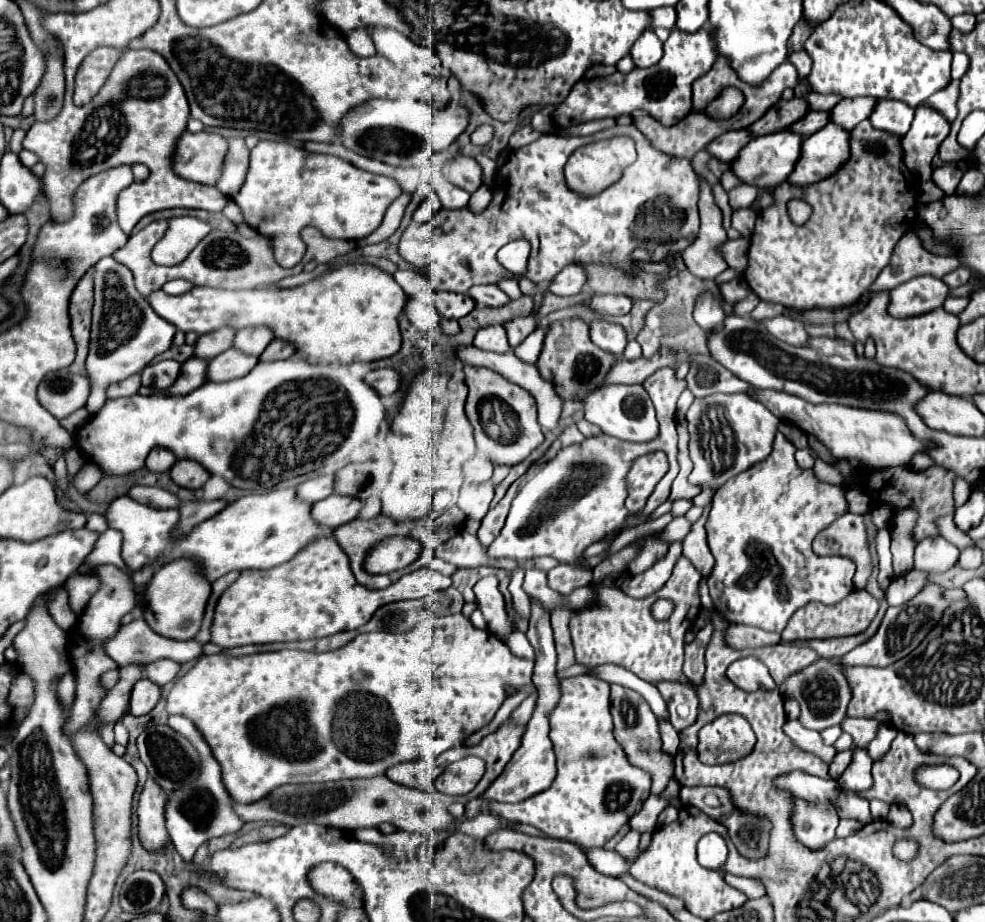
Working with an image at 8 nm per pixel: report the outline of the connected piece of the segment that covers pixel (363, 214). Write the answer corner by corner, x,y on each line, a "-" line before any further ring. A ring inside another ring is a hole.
259,141
251,149
251,163
249,163
247,179
241,191
233,197
233,201
241,207
249,227
259,231
261,235
271,237
277,263
281,267
295,267
303,259
303,241
299,237
299,231
303,227
311,225
319,229
323,237
331,237
331,239
359,241
371,235
381,225
381,219
387,207
399,195
401,195
401,187
395,179
357,169
355,165
349,165
349,161
343,161
335,155
309,153
305,149
297,149
283,141

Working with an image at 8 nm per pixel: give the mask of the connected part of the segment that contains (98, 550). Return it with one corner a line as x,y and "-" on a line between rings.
107,529
105,533
99,535
95,549
86,557
84,564
91,565
115,565
128,575
131,575
132,570
125,565
121,557
123,537
117,529

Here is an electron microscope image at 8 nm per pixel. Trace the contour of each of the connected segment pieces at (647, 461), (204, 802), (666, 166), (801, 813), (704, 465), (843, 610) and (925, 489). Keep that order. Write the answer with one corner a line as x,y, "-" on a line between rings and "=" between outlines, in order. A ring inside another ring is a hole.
662,451
649,453
641,457
637,465
633,465
633,473
629,473
629,497
627,497
627,509
631,513
637,513
645,507
647,497
651,495
668,469
667,456
=
171,715
167,723
173,729
181,731
183,737
193,741
193,747
201,753
201,773
199,773
197,781
191,783
189,787
181,787
179,791
169,793
169,805
167,805
167,831
171,835
171,841
173,841
175,849
179,851
179,855
185,861
191,861
199,845
203,845
205,841
209,841
213,837
237,833
245,825
245,821
233,809
233,799
221,779
221,765
213,757
201,731
197,731
197,727
181,715
=
617,125
613,129
599,131
589,137
561,137
561,135
543,135
537,141
511,149
505,157
503,167
497,171
497,179
491,187
491,203
481,211
473,213
469,207
461,209
441,209
427,223
411,221
403,231
399,241
399,255
423,269
435,291
457,291
467,293
473,285
499,283
501,279
517,279
511,271
503,269
497,261
497,251
513,239
525,239
531,243
531,257
523,277
535,283
551,283
553,277
571,263
603,263
617,269
637,269
639,261
659,263
675,253
683,253
697,237
699,231
699,178
687,159
665,155
651,145
651,141
635,125
-
617,135
627,135
637,145
637,161
623,173
617,185
609,187
597,197
579,197
565,185
563,167
569,155
583,145
589,145
599,139
609,139
=
799,799
793,813
793,829
797,839
809,849
819,849
835,839
835,829
839,815
835,807
823,807
817,803
807,803
=
717,393
695,399
687,411
687,421
691,433
689,451
693,459
693,473
689,475
689,481
713,489
753,467
757,461
763,461
773,449
777,425
781,423
779,417
747,393
=
853,591
845,601
837,605
807,605
805,609
799,609
787,623
783,635
783,641
791,643
797,639
827,639
827,637
845,637
861,633
869,627
875,613
879,609
877,599
867,591
=
931,467
925,471
913,471
913,469
877,469
873,473
867,473
867,491
871,487
873,499
879,499
877,503
887,503
893,509
905,509
915,507
919,509
919,521
913,531
915,541
921,537
939,533
935,527
935,519
941,515
953,515
953,475
949,469
943,467

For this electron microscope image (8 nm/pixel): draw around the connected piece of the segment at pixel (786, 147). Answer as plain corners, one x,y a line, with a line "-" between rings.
783,129
777,133
769,133
769,135
761,135
761,137
753,137
743,149
741,155
737,157
737,161
731,163
731,171
737,175
737,179
741,183
747,185
755,185
759,189
765,187
777,187
783,181
787,181
789,173
793,171
795,163
801,157
801,143
803,143
803,135
795,133
791,129

